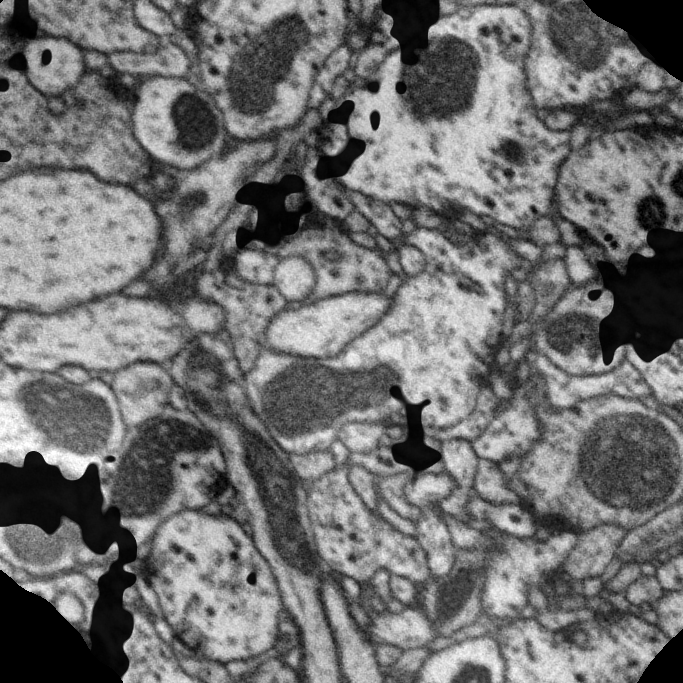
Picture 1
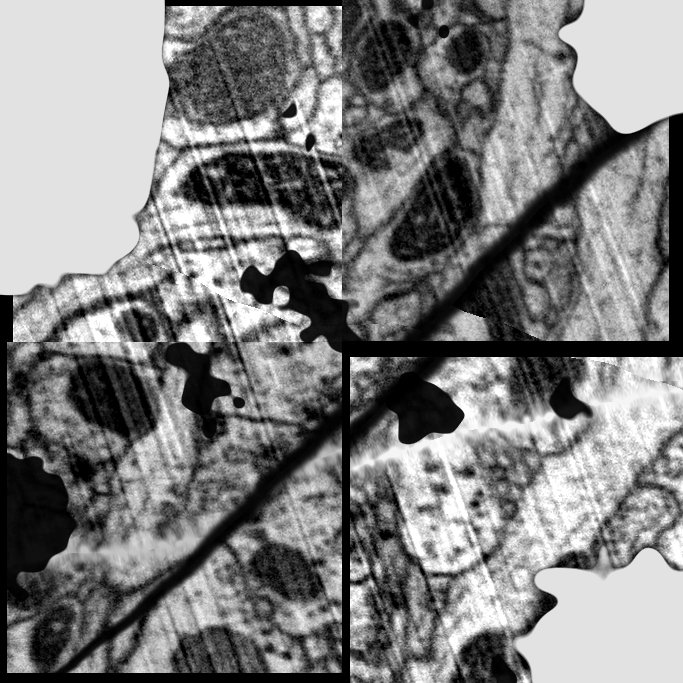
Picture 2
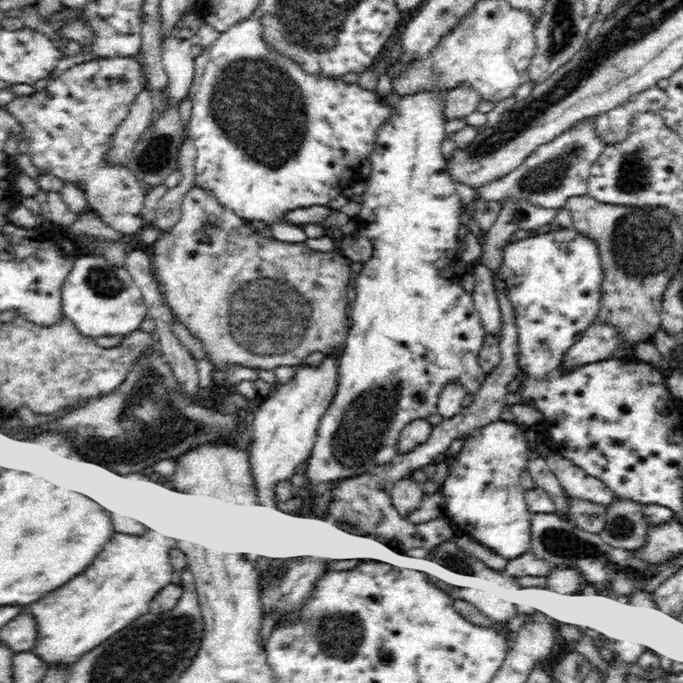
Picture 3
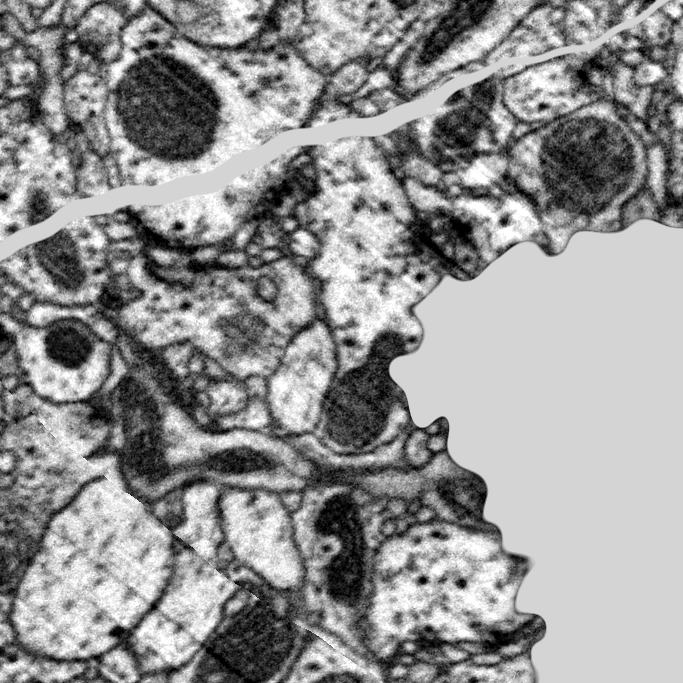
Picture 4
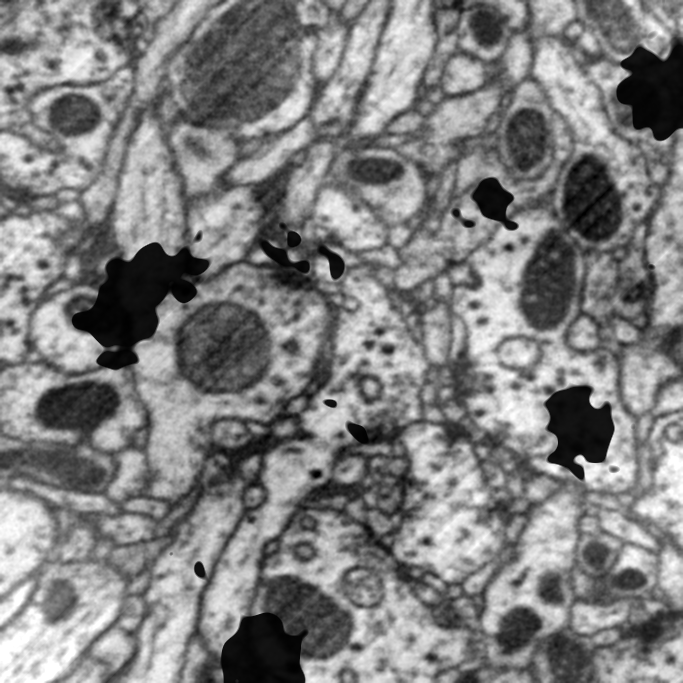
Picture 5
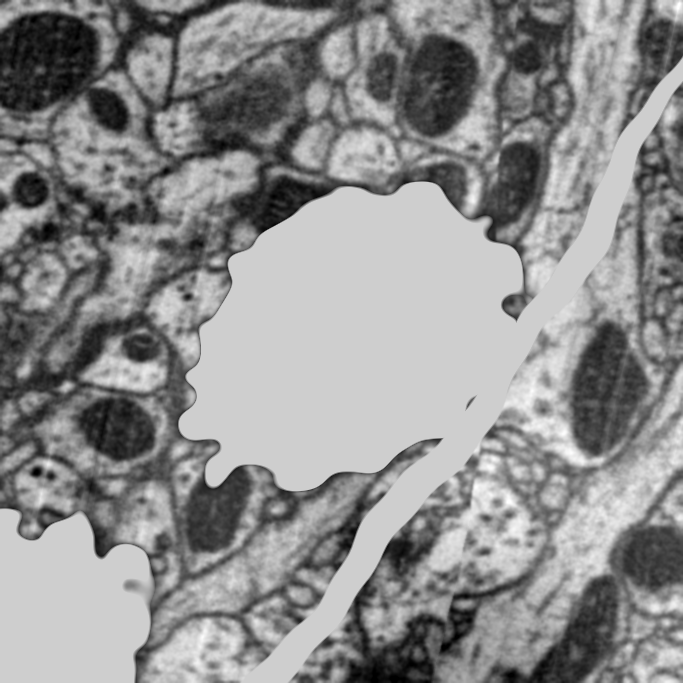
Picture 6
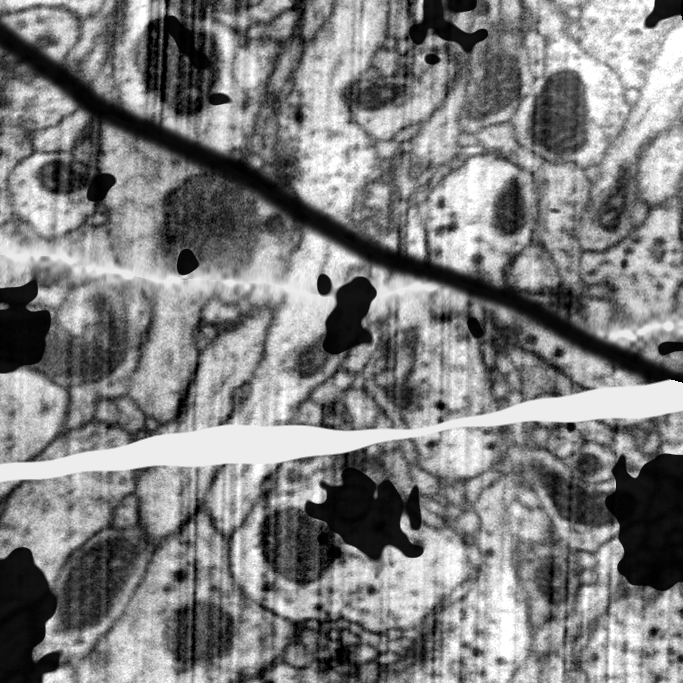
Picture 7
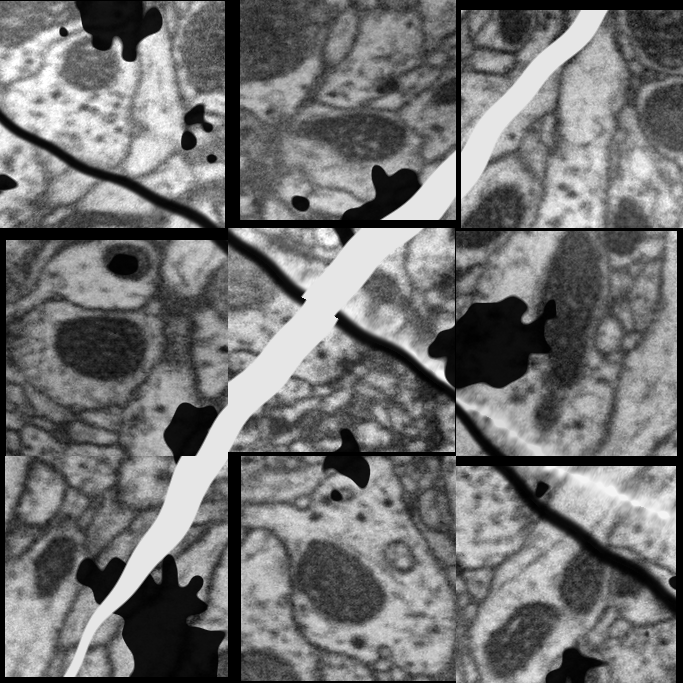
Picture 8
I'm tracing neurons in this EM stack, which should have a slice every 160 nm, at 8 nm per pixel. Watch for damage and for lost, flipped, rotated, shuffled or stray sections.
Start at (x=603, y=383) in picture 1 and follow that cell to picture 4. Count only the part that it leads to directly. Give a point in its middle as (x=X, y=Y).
(x=485, y=171)

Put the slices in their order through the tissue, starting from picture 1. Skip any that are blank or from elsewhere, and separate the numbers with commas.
1, 4, 3, 7, 5, 8, 2, 6

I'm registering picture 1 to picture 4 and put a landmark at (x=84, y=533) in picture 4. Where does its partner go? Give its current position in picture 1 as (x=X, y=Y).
(x=50, y=209)

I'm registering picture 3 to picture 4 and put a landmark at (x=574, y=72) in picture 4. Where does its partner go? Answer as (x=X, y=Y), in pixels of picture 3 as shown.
(x=664, y=159)

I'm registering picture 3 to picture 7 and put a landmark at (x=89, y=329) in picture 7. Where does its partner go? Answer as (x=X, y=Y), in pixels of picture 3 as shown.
(x=131, y=426)

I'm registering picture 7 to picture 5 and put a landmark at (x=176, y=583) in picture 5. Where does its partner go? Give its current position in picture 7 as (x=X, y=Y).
(x=161, y=500)

